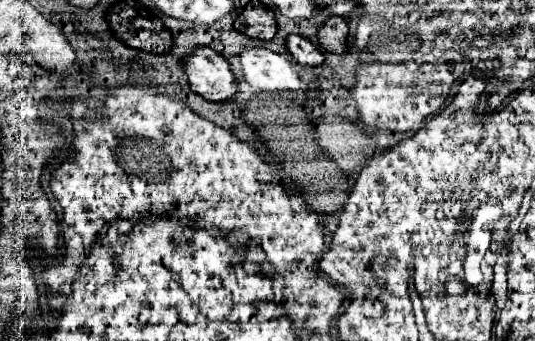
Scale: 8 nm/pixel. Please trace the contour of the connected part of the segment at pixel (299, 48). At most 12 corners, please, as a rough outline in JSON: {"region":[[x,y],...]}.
{"region":[[292,34],[286,46],[304,66],[324,64],[324,54],[304,36]]}

